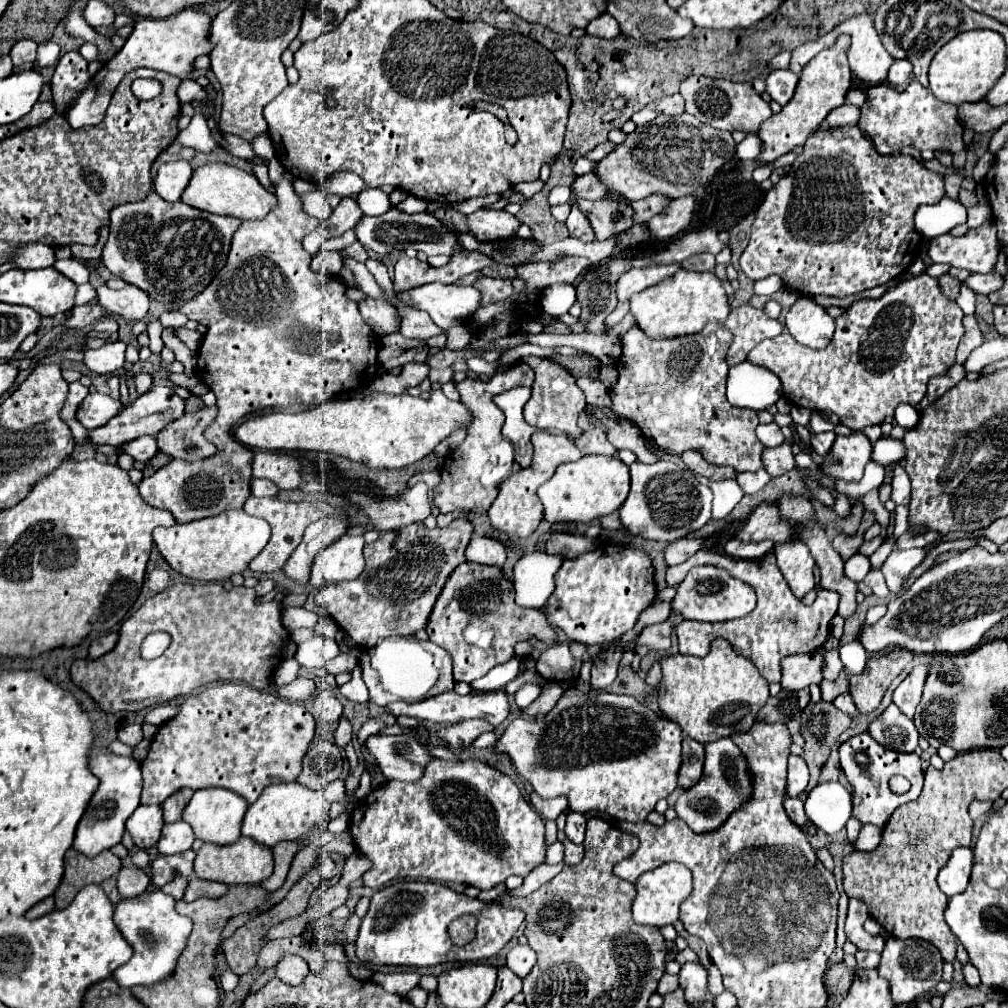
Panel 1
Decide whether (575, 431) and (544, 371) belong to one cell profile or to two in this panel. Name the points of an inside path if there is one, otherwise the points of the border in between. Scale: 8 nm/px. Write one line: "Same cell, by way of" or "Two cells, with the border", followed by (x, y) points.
Same cell, by way of (553, 416)

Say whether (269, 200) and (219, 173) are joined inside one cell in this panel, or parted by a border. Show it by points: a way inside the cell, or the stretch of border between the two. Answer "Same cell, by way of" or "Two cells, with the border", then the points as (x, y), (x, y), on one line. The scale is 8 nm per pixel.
Same cell, by way of (244, 190)

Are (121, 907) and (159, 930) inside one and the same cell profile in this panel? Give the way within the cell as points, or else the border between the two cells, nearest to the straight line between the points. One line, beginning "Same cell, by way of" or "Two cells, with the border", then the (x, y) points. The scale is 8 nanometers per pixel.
Same cell, by way of (158, 919)

